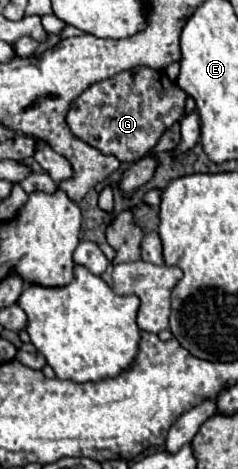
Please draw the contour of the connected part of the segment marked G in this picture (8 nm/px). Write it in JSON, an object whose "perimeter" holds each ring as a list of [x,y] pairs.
{"perimeter":[[[137,66],[125,72],[119,72],[117,76],[97,82],[89,86],[79,98],[71,102],[71,108],[65,116],[65,122],[79,140],[87,142],[89,146],[95,146],[101,154],[111,154],[119,158],[119,162],[137,162],[139,158],[147,156],[163,132],[171,128],[173,124],[181,122],[185,118],[185,102],[187,102],[187,92],[181,90],[173,80],[167,78],[165,70],[155,70],[147,66]]]}

